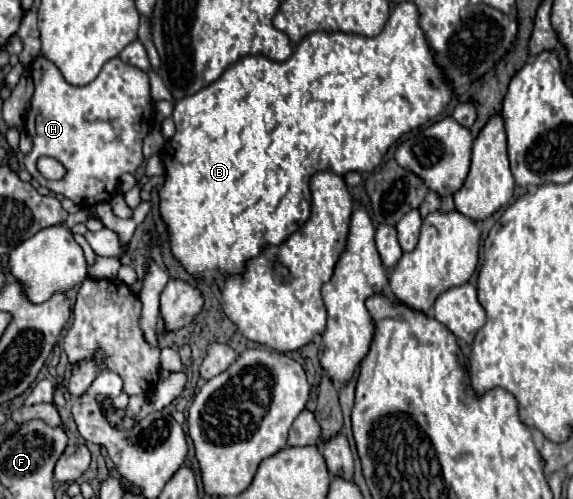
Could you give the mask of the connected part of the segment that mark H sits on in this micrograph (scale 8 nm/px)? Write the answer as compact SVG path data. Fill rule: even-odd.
M40 54L30 64L30 78L34 82L34 96L30 102L32 114L28 110L28 116L26 116L26 130L32 136L34 148L24 158L26 170L40 182L40 186L46 186L54 194L62 194L62 196L70 198L78 206L96 206L98 202L110 200L118 188L120 176L126 172L134 174L140 168L140 164L144 162L142 140L146 138L148 130L152 128L152 110L154 110L148 74L142 70L136 70L134 66L124 64L116 56L104 64L100 74L90 84L72 86L64 80L64 76L56 68L56 64ZM40 156L50 156L50 158L58 160L66 168L64 178L62 180L46 180L36 170L36 160Z

